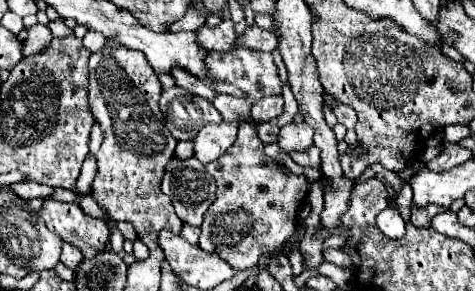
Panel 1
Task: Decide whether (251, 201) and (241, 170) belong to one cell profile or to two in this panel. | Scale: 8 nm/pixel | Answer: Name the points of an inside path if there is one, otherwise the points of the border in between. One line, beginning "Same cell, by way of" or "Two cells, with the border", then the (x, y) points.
Same cell, by way of (243, 186)

